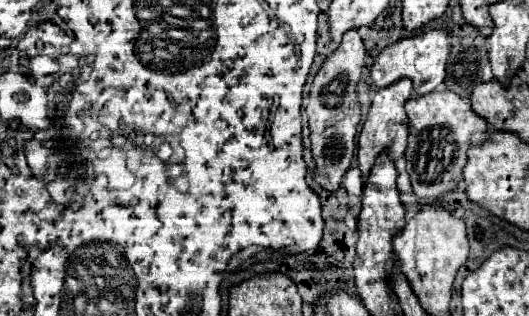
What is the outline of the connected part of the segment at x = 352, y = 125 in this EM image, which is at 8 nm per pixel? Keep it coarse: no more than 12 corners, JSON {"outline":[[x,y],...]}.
{"outline":[[344,34],[312,82],[314,180],[336,192],[352,164],[364,42]]}

